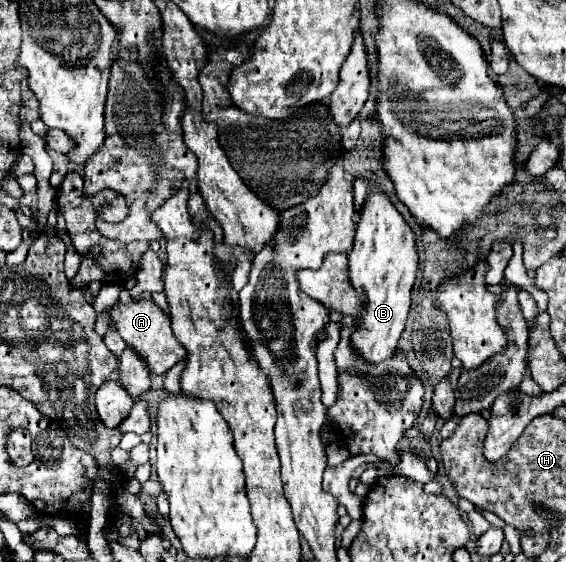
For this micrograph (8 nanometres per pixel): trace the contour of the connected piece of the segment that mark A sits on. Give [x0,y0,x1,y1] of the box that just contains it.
[96,300,186,374]

